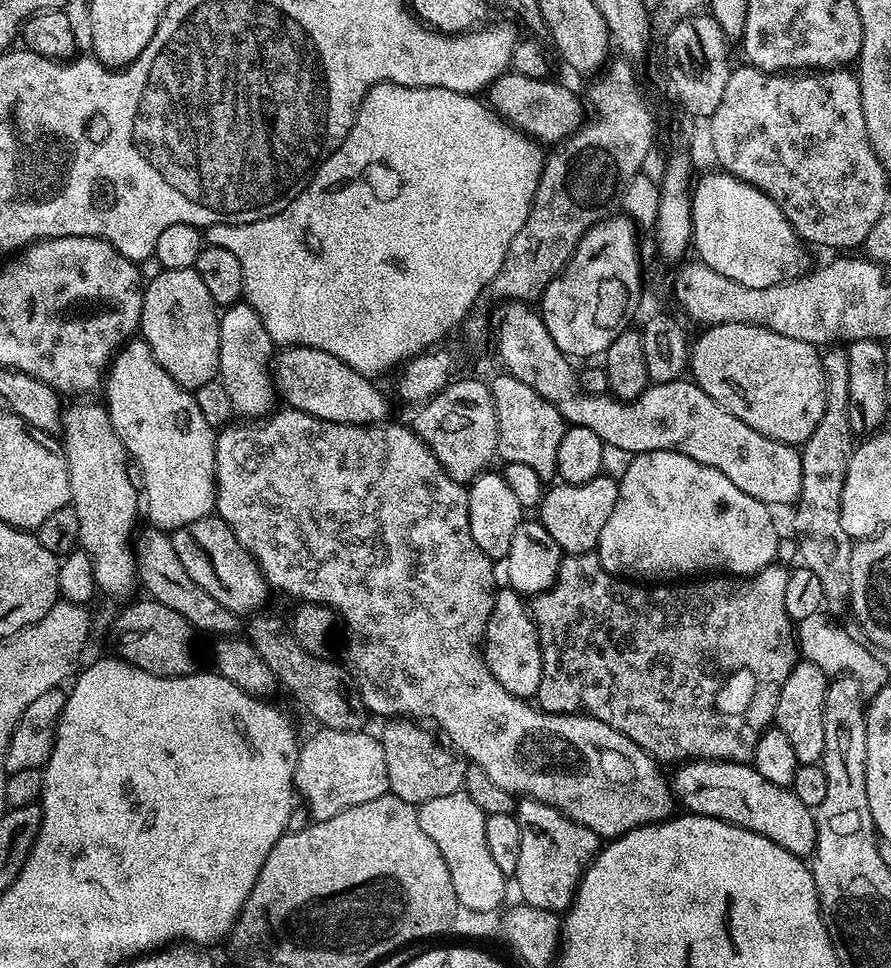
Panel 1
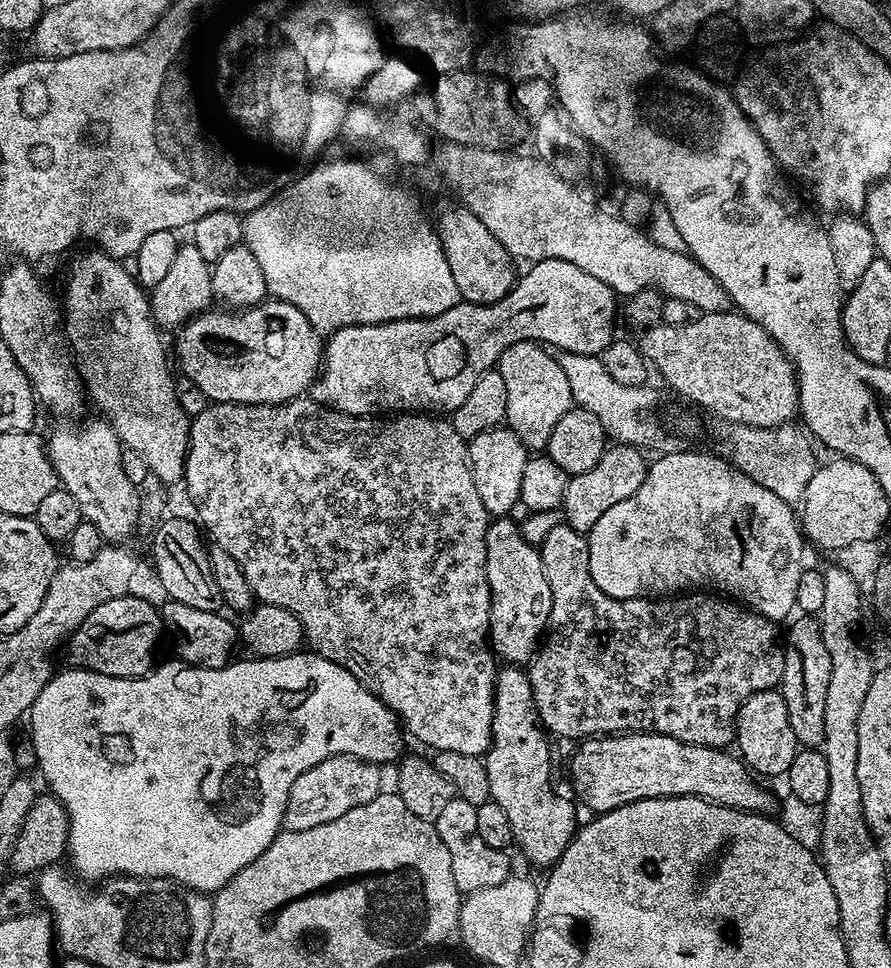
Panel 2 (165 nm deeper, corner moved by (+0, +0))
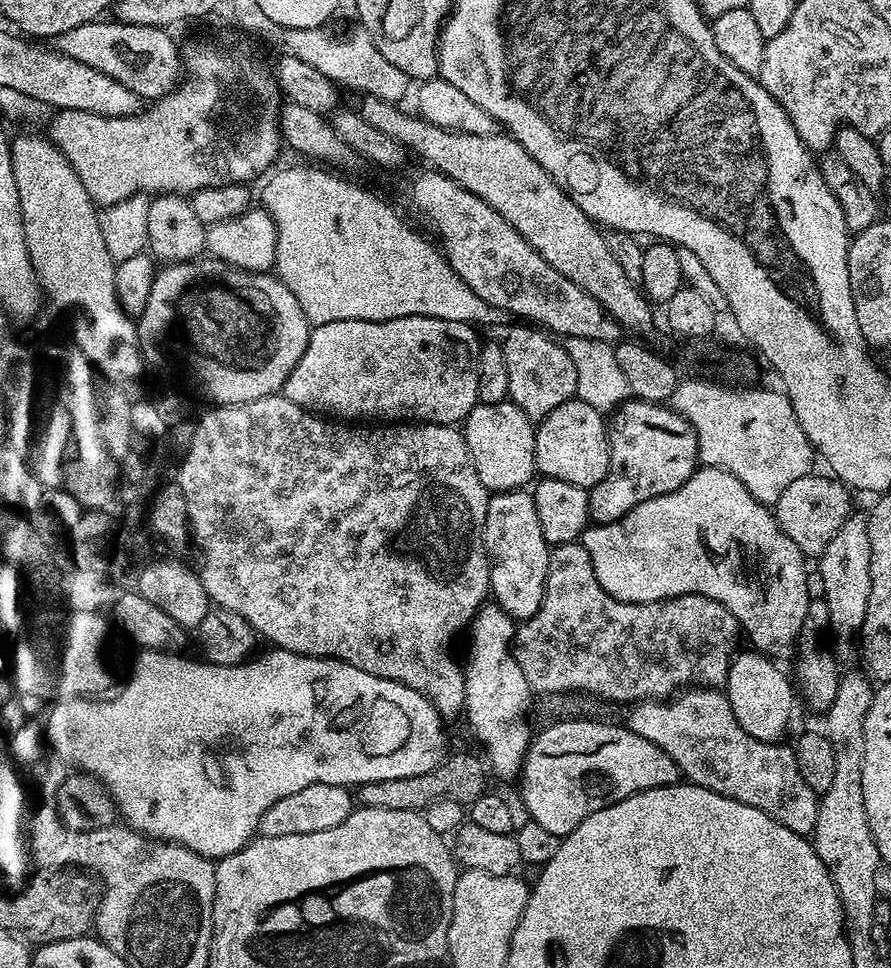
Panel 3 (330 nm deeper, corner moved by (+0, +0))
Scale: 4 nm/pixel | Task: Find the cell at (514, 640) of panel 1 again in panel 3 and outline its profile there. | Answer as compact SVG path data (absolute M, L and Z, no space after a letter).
M531 491L497 492L489 499L484 523L484 548L488 552L488 583L490 596L495 603L512 616L513 621L529 620L542 606L542 598L546 590L546 574L548 573L548 554L550 546L542 534L542 526L538 523L538 510L534 506Z

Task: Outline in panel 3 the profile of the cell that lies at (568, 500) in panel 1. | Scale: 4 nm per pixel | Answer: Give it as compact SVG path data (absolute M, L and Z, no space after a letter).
M629 398L611 413L608 424L608 470L609 472L591 488L588 494L588 515L596 524L609 524L622 518L634 506L655 496L678 490L697 470L699 444L695 427L682 414L667 403L651 404L649 400Z

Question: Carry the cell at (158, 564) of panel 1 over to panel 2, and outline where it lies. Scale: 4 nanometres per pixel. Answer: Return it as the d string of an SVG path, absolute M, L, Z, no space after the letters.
M102 418L88 420L80 428L70 422L58 427L46 442L48 456L59 483L74 495L82 510L83 521L94 526L110 544L122 544L132 535L144 512L139 487L127 479L122 469L123 445L112 425Z

